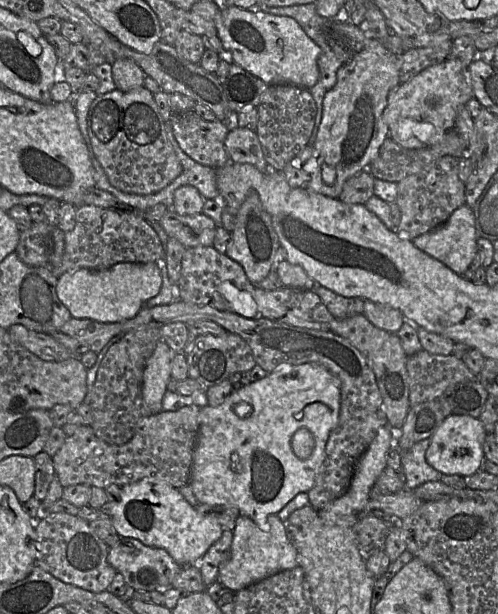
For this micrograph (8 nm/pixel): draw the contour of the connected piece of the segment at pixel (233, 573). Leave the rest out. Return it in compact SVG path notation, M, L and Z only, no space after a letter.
M277 514L268 517L265 528L258 526L249 517L239 515L232 533L230 556L219 567L217 582L233 592L298 566L297 552L289 535L288 525Z

